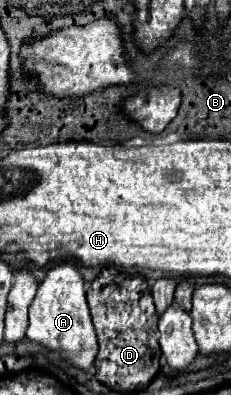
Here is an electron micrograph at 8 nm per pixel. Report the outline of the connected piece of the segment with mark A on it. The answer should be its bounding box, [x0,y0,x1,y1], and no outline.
[26,261,98,371]

